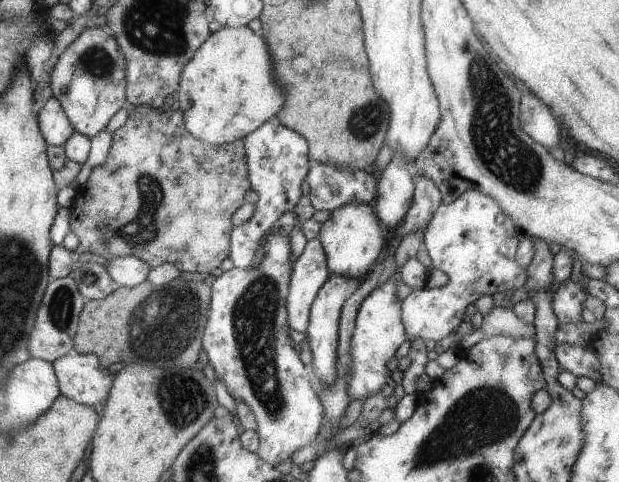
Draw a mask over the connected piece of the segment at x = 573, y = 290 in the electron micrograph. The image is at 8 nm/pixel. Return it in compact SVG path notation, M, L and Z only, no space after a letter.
M570 279L561 283L561 286L552 295L551 305L558 323L575 323L580 319L581 302L589 296L579 283Z

